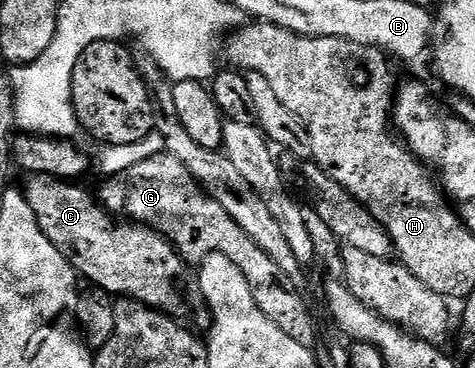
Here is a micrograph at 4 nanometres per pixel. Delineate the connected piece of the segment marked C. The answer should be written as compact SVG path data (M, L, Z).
M33 174L27 180L22 189L30 208L34 208L34 216L38 216L38 228L66 256L81 279L89 278L93 287L110 295L132 298L160 310L193 331L209 329L212 313L199 289L194 288L193 279L191 282L184 278L180 282L186 263L167 238L141 223L114 220L100 205L97 195L83 190L75 181L45 174Z

